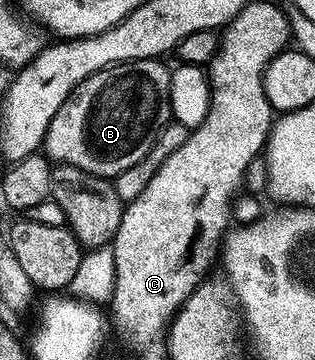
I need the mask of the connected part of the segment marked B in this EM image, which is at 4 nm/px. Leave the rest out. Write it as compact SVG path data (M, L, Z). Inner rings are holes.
M162 59L134 60L102 68L97 70L97 74L85 78L72 90L69 98L61 102L61 110L57 110L49 122L49 130L43 140L47 159L55 164L77 166L77 170L108 178L121 174L121 170L129 170L133 162L141 162L141 158L153 150L153 142L157 142L159 132L173 120L170 108L172 69L166 68L163 63Z

